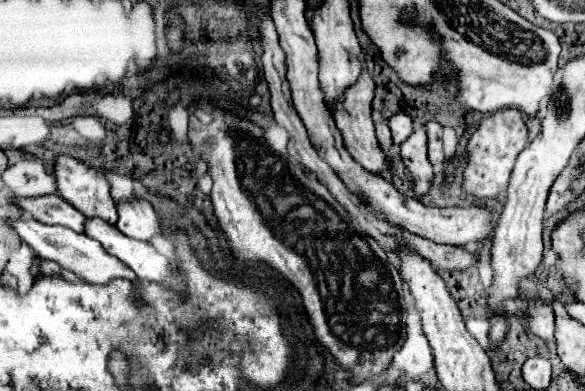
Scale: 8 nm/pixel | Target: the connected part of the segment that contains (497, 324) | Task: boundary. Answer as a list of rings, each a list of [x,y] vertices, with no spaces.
[[[496,319],[496,321],[492,321],[490,333],[488,333],[490,343],[492,343],[492,345],[496,345],[496,343],[506,335],[506,331],[508,331],[508,325],[506,325],[506,321],[504,321],[504,319]]]

